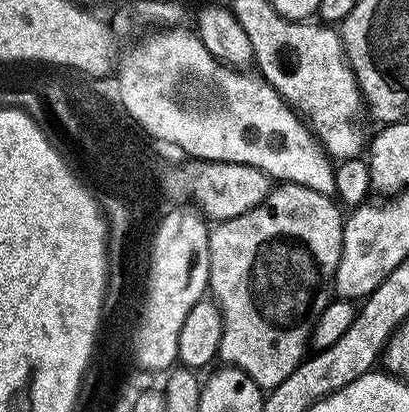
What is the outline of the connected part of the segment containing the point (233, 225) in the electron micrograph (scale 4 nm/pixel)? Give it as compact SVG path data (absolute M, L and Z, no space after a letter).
M283 182L272 187L271 192L264 201L255 208L241 214L239 217L216 223L210 229L209 292L215 303L218 304L219 312L223 316L223 337L221 338L218 359L224 365L239 368L245 374L249 374L249 378L253 378L253 382L257 382L257 386L261 389L270 390L276 388L278 384L285 382L285 378L289 378L289 374L293 374L293 370L297 370L297 366L308 355L309 341L314 337L315 328L319 325L321 314L333 299L335 275L337 274L337 266L341 262L343 222L345 219L344 213L341 214L339 211L341 211L340 205L332 197L321 194L317 190L309 190L300 184Z

